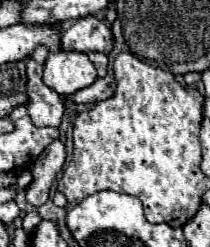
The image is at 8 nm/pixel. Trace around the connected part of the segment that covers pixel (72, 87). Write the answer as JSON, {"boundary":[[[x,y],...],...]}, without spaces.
{"boundary":[[[51,50],[45,60],[43,82],[59,96],[69,96],[97,80],[97,70],[85,52]]]}

